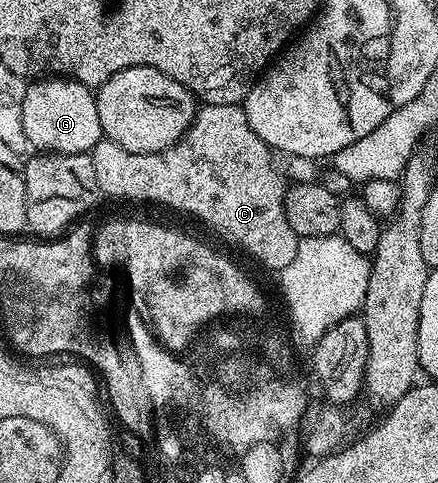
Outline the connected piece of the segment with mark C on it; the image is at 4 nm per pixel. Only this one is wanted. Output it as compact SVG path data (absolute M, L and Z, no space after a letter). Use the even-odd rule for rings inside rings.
M200 105L190 128L161 152L138 154L121 148L115 142L100 140L89 153L93 168L97 171L100 195L128 198L131 202L156 202L159 206L192 214L200 218L209 229L216 230L225 241L240 246L249 257L256 258L261 265L268 266L274 272L281 272L293 264L299 238L293 228L289 228L289 220L285 216L289 182L280 167L271 163L271 147L265 144L265 140L261 140L261 136L257 136L257 132L253 132L253 128L249 128L249 120L245 120L242 105Z

